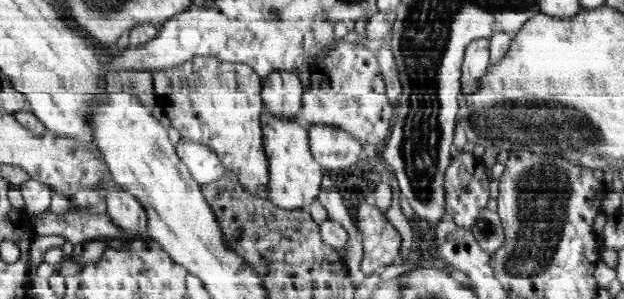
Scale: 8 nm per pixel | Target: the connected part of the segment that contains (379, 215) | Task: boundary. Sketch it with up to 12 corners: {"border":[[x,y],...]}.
{"border":[[363,200],[361,272],[379,274],[401,258],[401,234]]}

